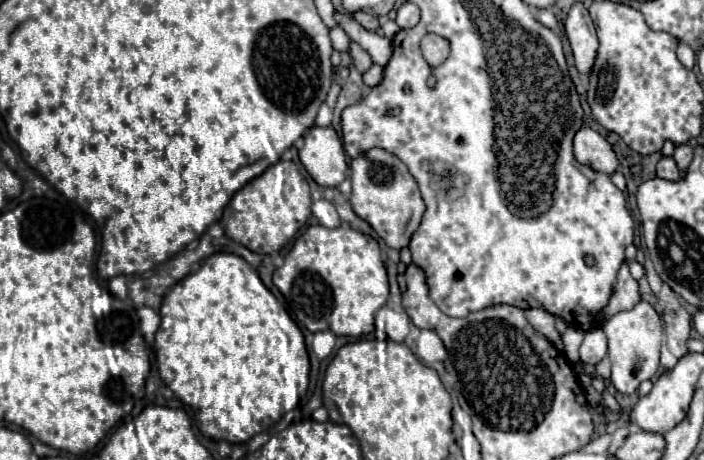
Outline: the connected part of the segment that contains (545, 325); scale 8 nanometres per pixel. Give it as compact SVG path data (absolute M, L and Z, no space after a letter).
M527 309L525 311L527 315L527 321L541 333L545 335L559 351L563 351L563 339L559 335L559 331L555 329L555 321L553 321L553 315L547 313L545 309Z

